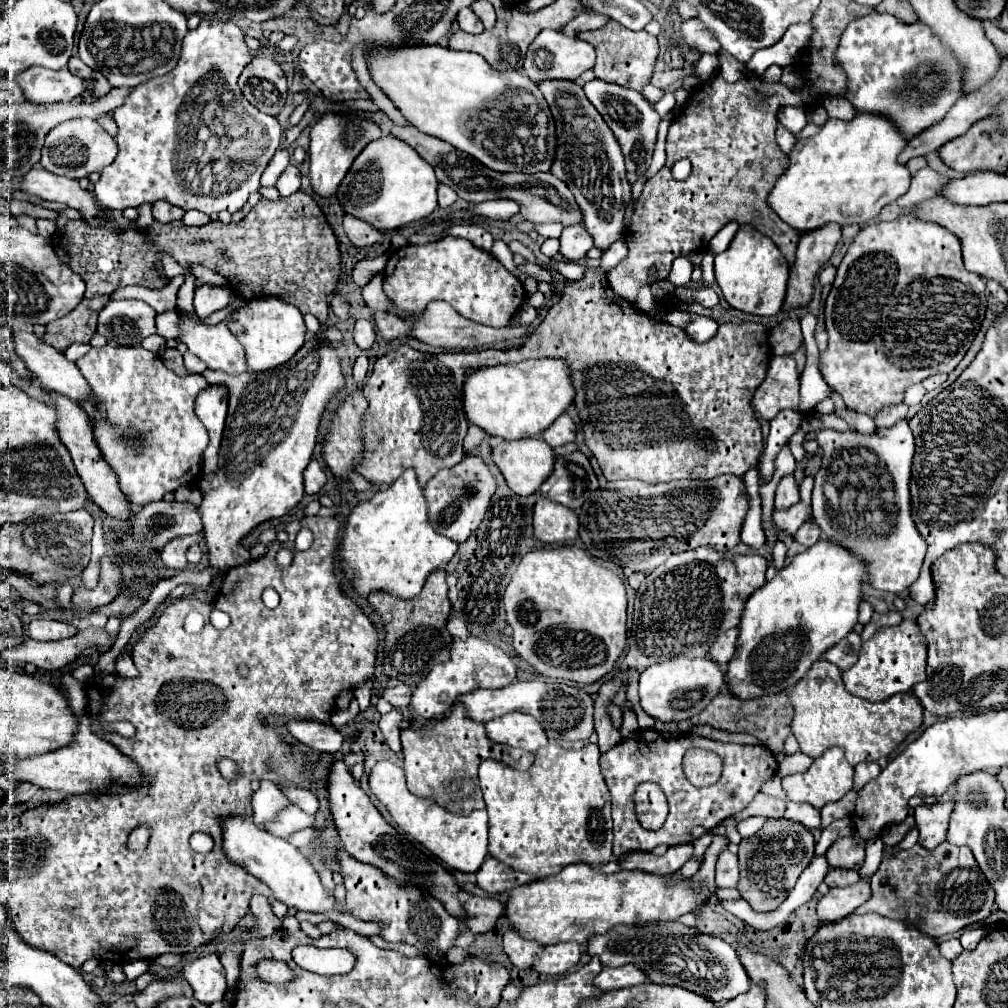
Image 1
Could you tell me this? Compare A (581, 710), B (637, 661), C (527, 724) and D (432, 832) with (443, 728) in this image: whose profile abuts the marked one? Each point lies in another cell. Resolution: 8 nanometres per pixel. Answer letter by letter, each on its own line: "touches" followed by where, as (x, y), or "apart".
A: touches (468, 713)
B: apart
C: touches (504, 743)
D: touches (434, 798)

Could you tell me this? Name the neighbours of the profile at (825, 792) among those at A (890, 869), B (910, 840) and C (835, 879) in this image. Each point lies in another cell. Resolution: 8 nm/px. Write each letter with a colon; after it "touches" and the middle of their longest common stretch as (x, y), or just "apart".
A: apart
B: apart
C: apart

